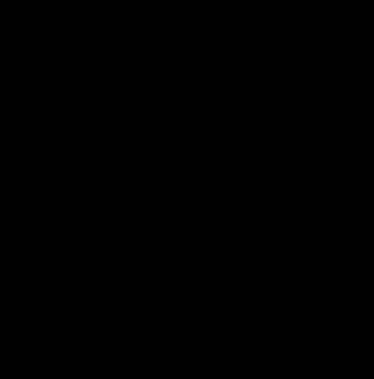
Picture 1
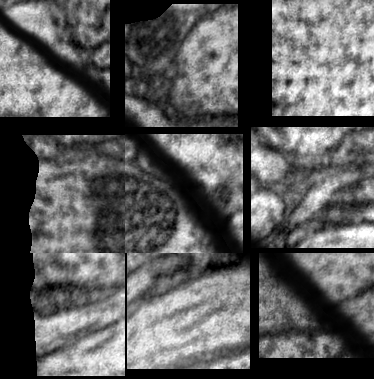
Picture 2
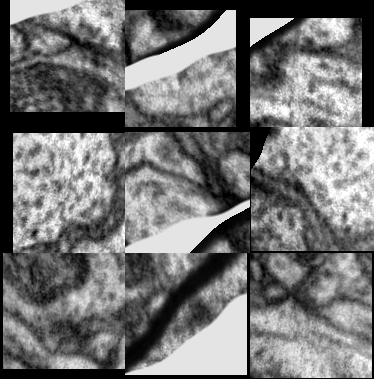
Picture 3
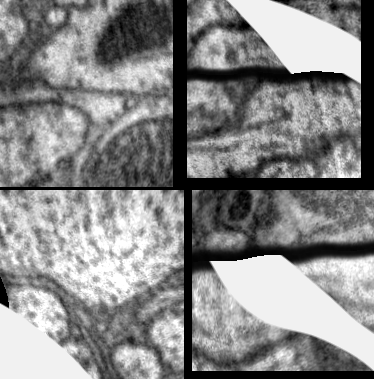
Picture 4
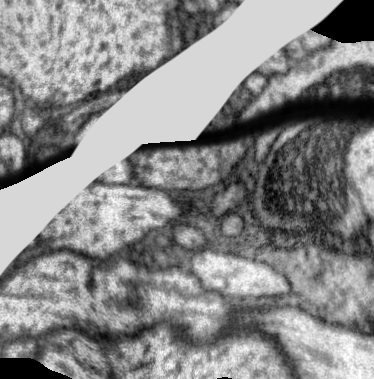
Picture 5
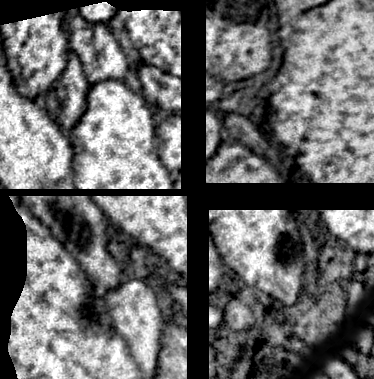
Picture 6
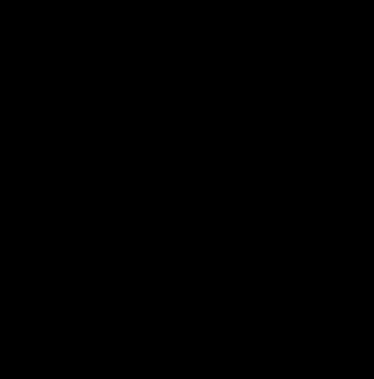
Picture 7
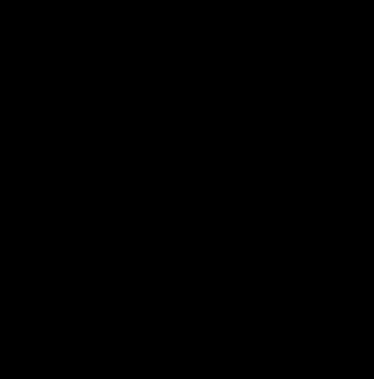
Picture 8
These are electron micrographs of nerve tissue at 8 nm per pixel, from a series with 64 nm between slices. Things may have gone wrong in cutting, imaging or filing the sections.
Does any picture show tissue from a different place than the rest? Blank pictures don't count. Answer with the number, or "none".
none

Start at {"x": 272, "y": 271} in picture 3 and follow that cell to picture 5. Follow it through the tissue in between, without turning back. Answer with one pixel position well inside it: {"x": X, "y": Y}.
{"x": 188, "y": 236}

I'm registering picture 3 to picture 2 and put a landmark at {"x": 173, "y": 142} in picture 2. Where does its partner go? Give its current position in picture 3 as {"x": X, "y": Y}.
{"x": 108, "y": 247}

